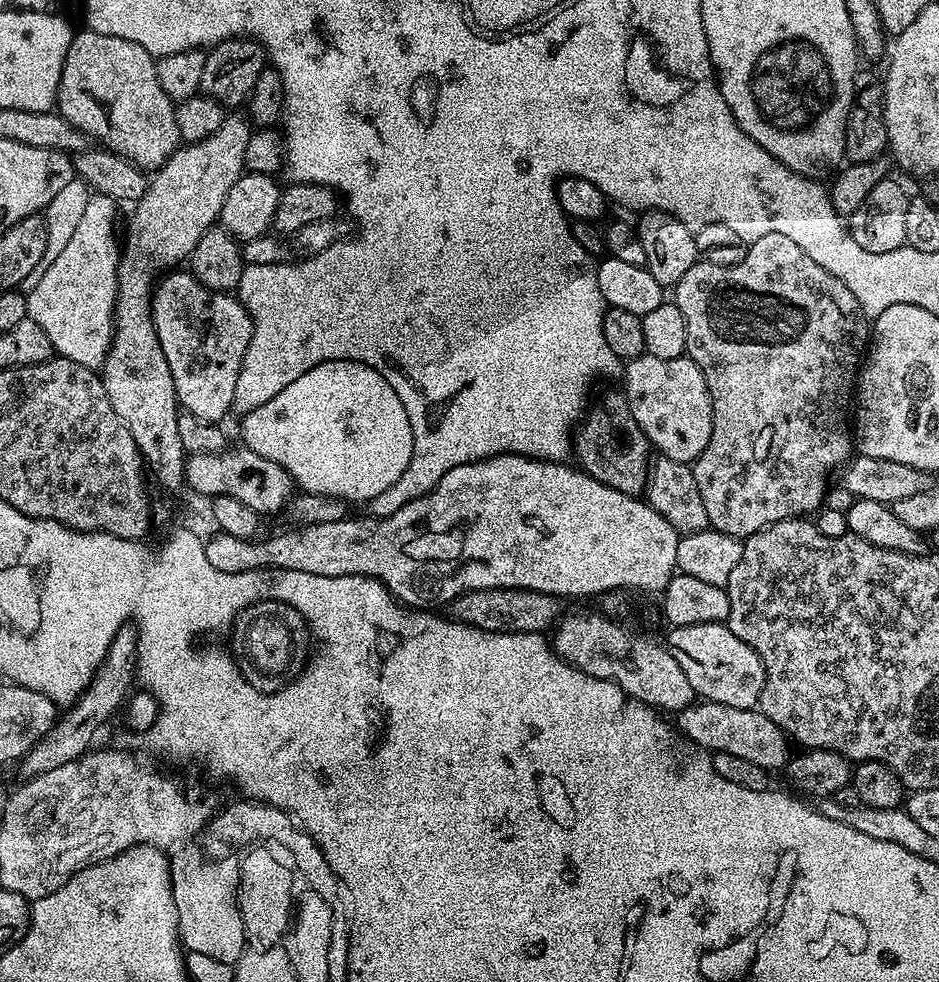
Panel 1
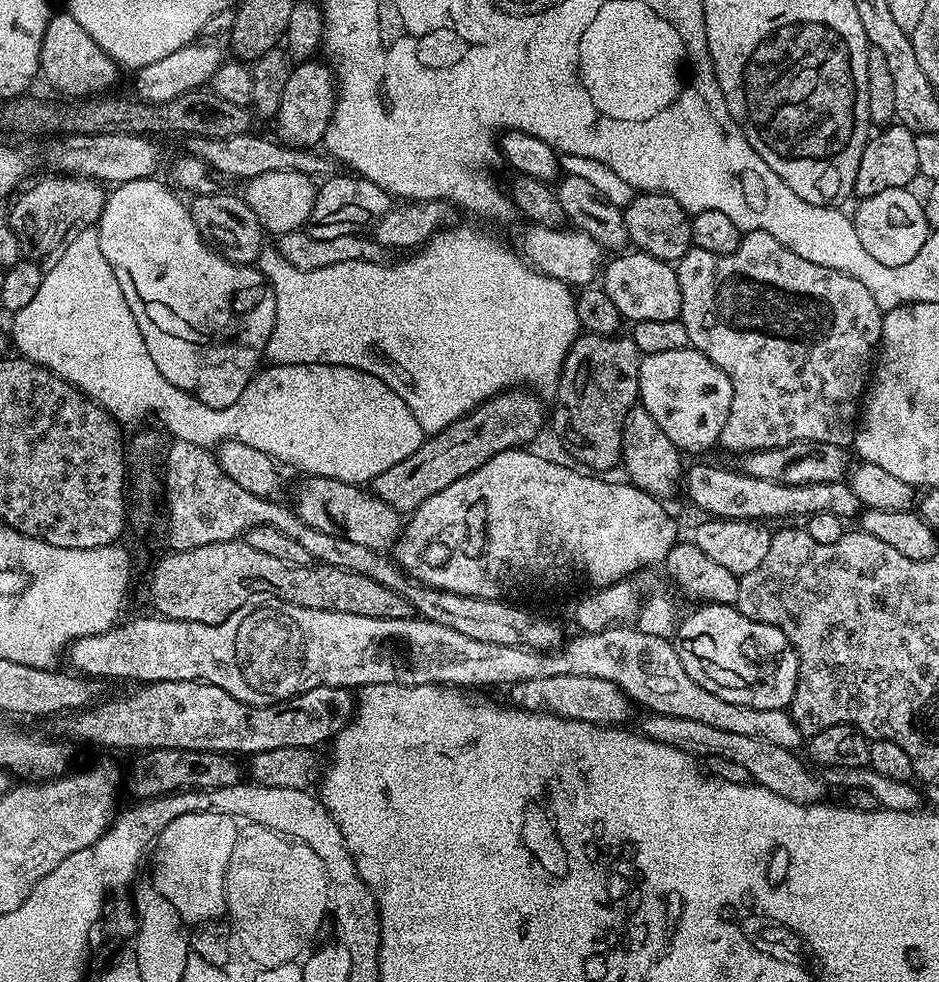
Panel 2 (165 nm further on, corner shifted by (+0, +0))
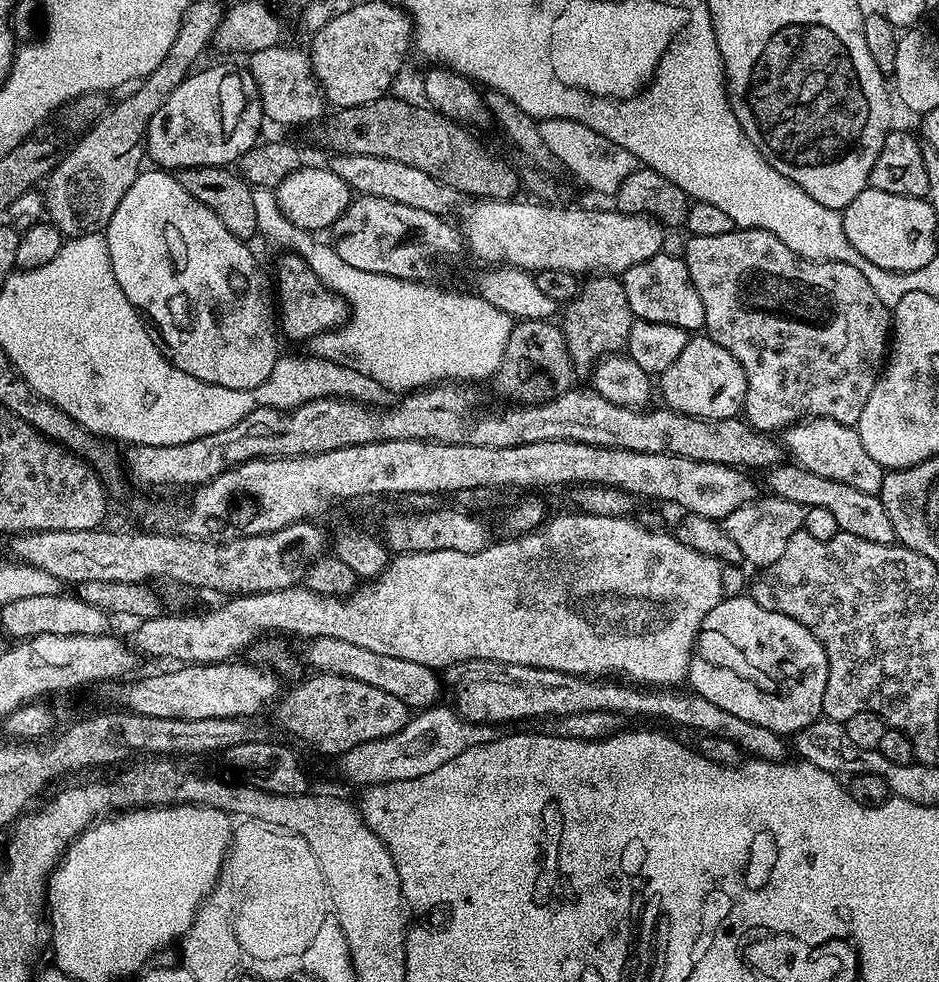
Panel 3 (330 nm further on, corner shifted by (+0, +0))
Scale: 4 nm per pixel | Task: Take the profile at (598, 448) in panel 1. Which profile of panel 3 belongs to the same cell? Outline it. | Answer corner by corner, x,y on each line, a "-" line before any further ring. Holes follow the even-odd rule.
592,274
585,280
588,281
585,284
583,281
579,285
576,297
573,300
569,300
563,309
562,317
564,316
564,320
562,319
562,327
568,353
572,359
573,369
577,373
584,372
584,374
588,374
596,367
596,361
601,356
605,354
620,354
627,349
634,317
630,310
630,302
626,302
624,281
619,275

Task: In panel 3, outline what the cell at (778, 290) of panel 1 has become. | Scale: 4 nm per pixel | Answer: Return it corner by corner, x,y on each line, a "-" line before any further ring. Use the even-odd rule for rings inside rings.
733,227
730,234
717,234
715,238
689,235
687,239
688,241
684,244
684,252
682,251
682,259
686,270
690,270
694,290
698,290
698,298
702,298
703,331
711,340
718,342
718,346
730,350
730,354
734,354
734,358
738,358
738,362
746,374
748,389
744,399
743,419
747,420
756,431
765,434
779,433
783,429
791,428
794,424
799,424
802,420
817,416
825,416
839,424
855,426
862,418
862,406
866,406
866,398
870,398
870,390
874,390
877,380
882,375
882,369
886,363
886,353
890,347
890,329
892,327
890,310
884,305
882,298
878,298
878,294
874,294
874,286
870,286
870,282
866,282
866,278
862,278
862,274
846,262
807,260
794,254
794,250
790,250
790,246
786,246
786,242
782,242
782,238
774,238
774,234
770,234
770,230

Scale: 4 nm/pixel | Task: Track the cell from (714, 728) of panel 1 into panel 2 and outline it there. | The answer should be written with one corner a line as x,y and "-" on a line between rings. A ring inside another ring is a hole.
554,674
554,678
530,678
507,689
508,696
517,708
528,712
548,712
567,720
581,720
591,724
620,726
632,716
634,704
627,693
606,678
590,678
586,674

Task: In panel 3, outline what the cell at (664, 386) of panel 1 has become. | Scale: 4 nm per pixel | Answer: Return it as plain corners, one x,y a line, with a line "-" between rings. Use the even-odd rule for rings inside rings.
696,334
686,342
686,350
678,354
678,358
670,370
658,377
658,392
664,395
663,403
675,412
693,416
699,420
717,420
740,416
744,410
746,398
746,374
730,354
718,342
714,342
707,334

